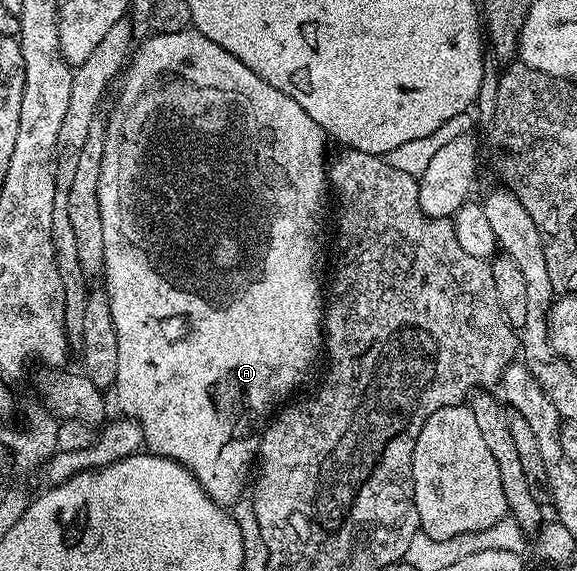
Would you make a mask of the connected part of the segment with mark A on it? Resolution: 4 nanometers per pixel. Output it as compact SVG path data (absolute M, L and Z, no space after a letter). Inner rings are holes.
M187 28L171 34L155 33L153 37L133 51L124 71L118 103L106 118L104 160L100 164L100 182L106 182L106 190L110 190L110 194L118 198L118 206L122 206L122 230L134 238L132 242L112 226L104 226L104 288L110 297L115 323L118 320L124 322L122 326L126 326L128 338L134 338L134 342L138 338L138 342L142 342L140 346L120 346L120 365L112 394L118 397L118 406L122 409L119 411L140 424L146 441L145 449L149 453L180 463L185 470L192 472L202 491L213 502L230 508L251 481L264 427L287 401L285 398L309 376L318 353L322 354L324 350L324 282L318 279L318 237L322 234L326 194L328 198L328 135L316 120L312 120L312 116L308 116L308 112L304 112L304 108L300 108L300 104L296 104L296 100L292 100L292 96L280 92L280 88L272 88L272 84L256 76L248 64L240 64L232 52L220 48L220 44L212 44L212 40L200 31ZM158 259L166 264L166 274ZM194 286L210 286L214 306L208 307L210 296L196 294ZM184 292L186 298L194 298L196 304L207 307L204 310L206 322L190 318L190 302L182 298Z

